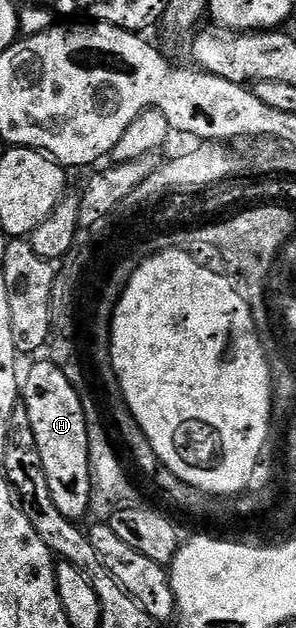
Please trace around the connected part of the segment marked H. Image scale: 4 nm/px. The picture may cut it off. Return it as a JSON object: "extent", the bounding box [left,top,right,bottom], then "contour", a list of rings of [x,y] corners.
{"extent":[21,359,91,523],"contour":[[[42,359],[42,361],[39,361],[36,363],[35,366],[32,367],[31,370],[26,370],[25,376],[22,378],[21,381],[21,401],[22,404],[27,406],[27,410],[29,411],[29,423],[33,423],[33,436],[37,439],[37,451],[41,455],[41,464],[45,466],[45,480],[49,482],[49,491],[53,494],[53,503],[57,503],[57,508],[61,510],[61,515],[65,515],[69,520],[74,521],[76,523],[82,522],[82,517],[85,518],[90,514],[91,512],[91,472],[89,471],[89,435],[87,434],[87,420],[85,419],[85,411],[81,407],[81,399],[77,395],[77,391],[73,387],[73,383],[69,383],[69,379],[65,375],[65,371],[63,370],[62,364],[55,364],[54,361],[50,361],[48,359]]]}

